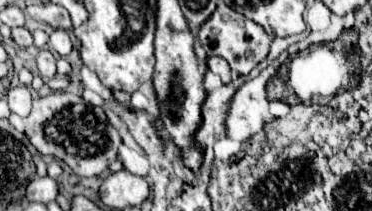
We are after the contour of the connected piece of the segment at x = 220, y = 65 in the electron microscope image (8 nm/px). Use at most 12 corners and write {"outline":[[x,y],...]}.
{"outline":[[209,56],[209,70],[221,76],[223,84],[231,80],[231,68],[223,58]]}

